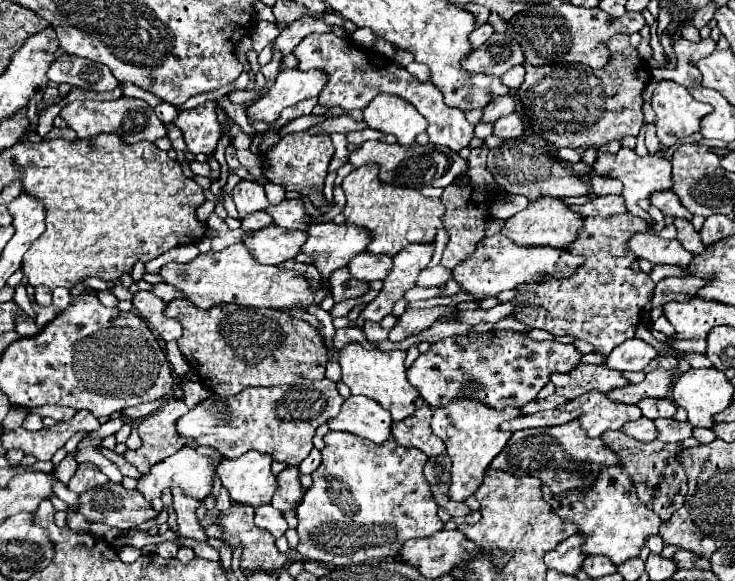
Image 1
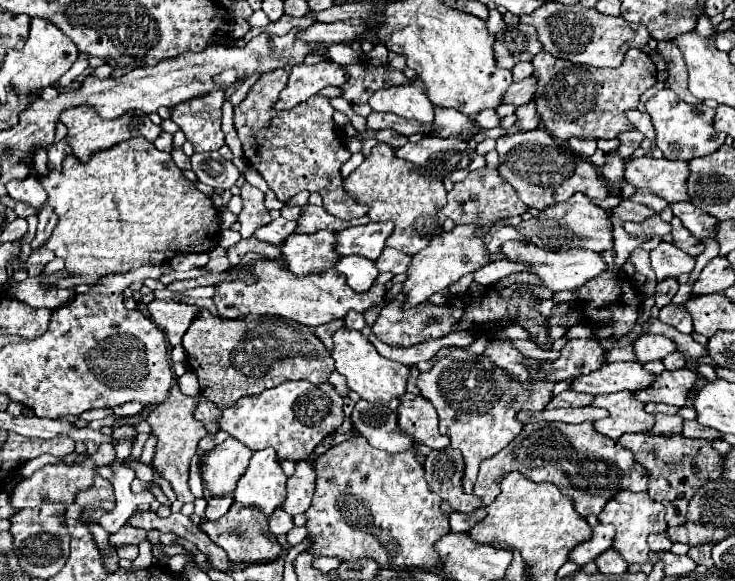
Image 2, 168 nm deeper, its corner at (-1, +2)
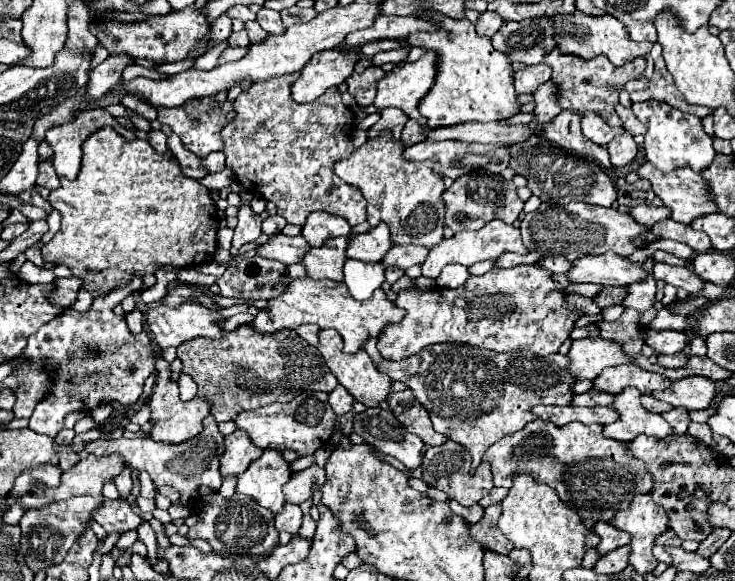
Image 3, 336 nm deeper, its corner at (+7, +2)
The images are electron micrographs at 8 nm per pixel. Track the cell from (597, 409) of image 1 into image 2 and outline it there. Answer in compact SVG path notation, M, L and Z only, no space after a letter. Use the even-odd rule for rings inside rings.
M609 393L595 395L593 407L603 407L609 411L609 417L593 421L597 433L619 439L623 433L645 433L651 429L653 415L643 411L643 403L633 399L633 393Z

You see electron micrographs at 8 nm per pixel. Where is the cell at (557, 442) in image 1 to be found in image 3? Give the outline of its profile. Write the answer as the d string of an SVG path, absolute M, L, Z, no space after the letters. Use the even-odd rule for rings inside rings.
M537 419L491 445L483 459L491 465L495 487L509 489L515 473L529 473L535 481L555 487L559 499L577 511L579 517L593 521L609 523L615 511L627 509L635 495L653 489L645 463L629 453L627 443L605 437L601 425L567 423L557 427L551 421Z

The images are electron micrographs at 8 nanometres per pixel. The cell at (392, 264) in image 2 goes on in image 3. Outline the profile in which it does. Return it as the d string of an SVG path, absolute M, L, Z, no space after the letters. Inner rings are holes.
M395 245L391 253L387 253L383 267L397 265L401 269L407 269L411 265L421 265L429 253L429 247L417 247L417 245Z

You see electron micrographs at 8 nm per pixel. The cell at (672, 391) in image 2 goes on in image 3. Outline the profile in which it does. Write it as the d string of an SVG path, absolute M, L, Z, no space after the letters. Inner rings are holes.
M685 377L685 379L673 381L671 389L653 393L653 397L661 399L669 405L687 407L689 411L711 407L715 395L717 395L715 383L705 377Z

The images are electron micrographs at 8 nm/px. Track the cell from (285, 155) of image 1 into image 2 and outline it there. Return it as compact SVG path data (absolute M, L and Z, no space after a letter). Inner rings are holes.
M283 69L265 73L251 87L247 97L235 107L235 129L243 143L245 159L255 167L261 177L269 183L269 189L275 191L279 201L287 203L299 191L317 191L323 195L323 207L341 219L363 217L367 209L355 203L353 197L347 197L343 191L343 179L339 175L341 165L351 157L347 151L339 129L333 123L333 107L327 97L315 95L307 103L299 103L291 111L275 111L273 105L279 97L279 91L287 83L287 73Z

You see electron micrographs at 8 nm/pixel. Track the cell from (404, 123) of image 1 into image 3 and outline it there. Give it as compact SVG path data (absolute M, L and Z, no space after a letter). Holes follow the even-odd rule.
M427 51L415 63L395 65L377 85L375 107L383 111L385 107L397 107L405 111L419 125L425 125L419 113L419 101L429 93L437 77L437 55Z

